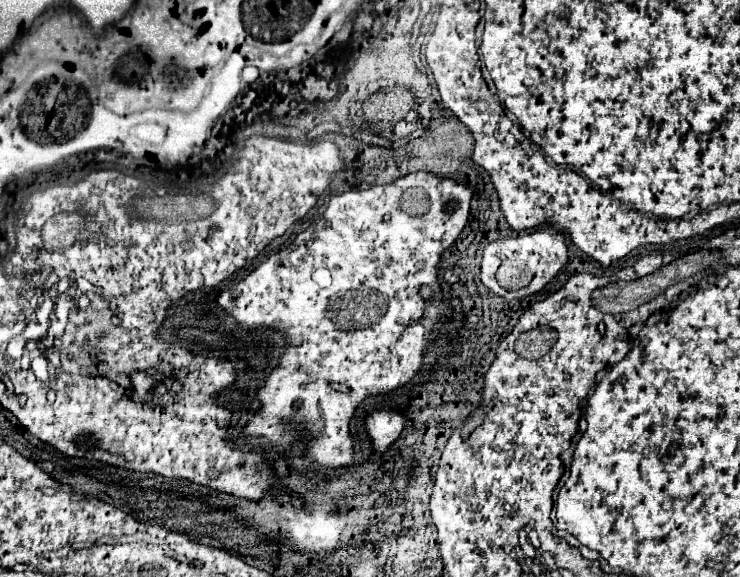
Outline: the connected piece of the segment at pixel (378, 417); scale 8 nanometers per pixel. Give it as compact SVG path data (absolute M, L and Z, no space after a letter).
M396 408L378 410L366 418L366 432L374 448L380 452L388 450L388 446L400 436L402 428L404 428L404 418Z

